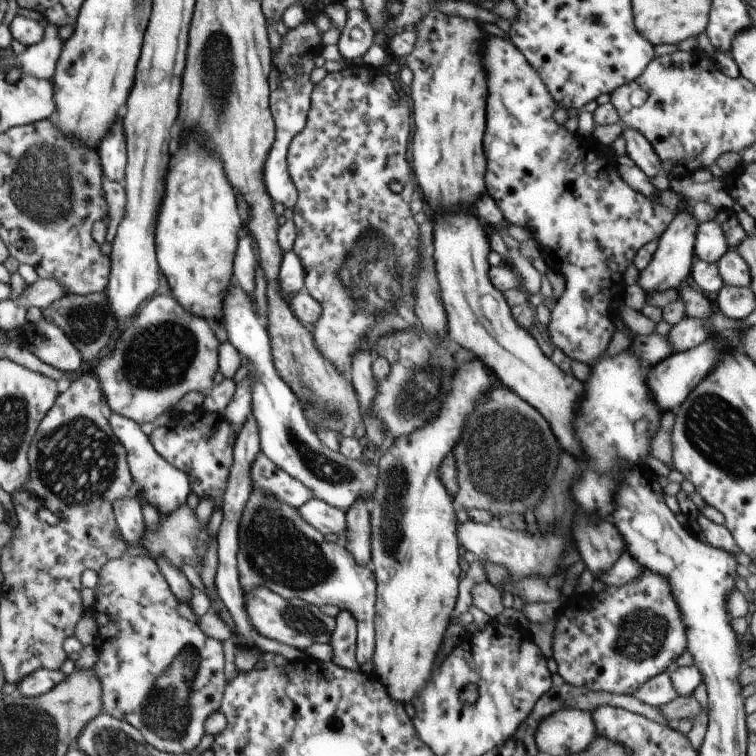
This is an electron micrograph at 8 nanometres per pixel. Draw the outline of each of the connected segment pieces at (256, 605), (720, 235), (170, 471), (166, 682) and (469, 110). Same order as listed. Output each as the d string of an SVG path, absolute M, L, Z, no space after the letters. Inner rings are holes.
M258 586L252 594L243 594L246 616L254 630L268 640L272 639L307 653L312 644L326 644L335 628L335 618L326 616L317 606L304 600L286 600L266 586Z
M716 221L699 224L698 230L696 230L694 254L701 261L717 263L728 249L724 231L716 224Z
M112 414L111 425L112 430L115 430L115 434L128 451L128 466L131 467L134 475L134 490L140 490L140 498L138 499L144 499L148 504L157 508L162 516L168 516L168 514L176 512L176 508L186 504L191 492L188 476L182 470L178 470L172 464L168 464L154 450L148 435L142 432L140 425L120 414Z
M124 554L122 558L117 558L108 562L106 566L98 574L98 587L95 588L97 593L97 603L94 604L93 617L98 624L98 634L93 641L93 645L100 650L100 656L94 665L94 672L99 675L100 682L103 683L103 711L106 714L114 716L120 720L124 720L140 730L140 734L144 736L144 740L158 748L158 750L170 754L189 753L198 748L200 740L206 734L204 722L210 714L220 711L221 700L227 685L225 677L224 650L222 642L204 634L204 631L198 626L198 623L190 622L186 618L182 618L176 608L178 608L178 600L170 590L168 581L164 578L164 574L158 568L157 562L152 560L150 556L136 556L136 554Z
M431 10L420 20L420 22L415 26L416 34L418 34L418 38L416 38L416 46L414 46L414 50L410 52L408 56L406 56L406 66L410 68L413 72L413 80L412 86L409 86L409 90L407 92L407 99L409 99L410 104L412 106L412 121L414 122L414 134L412 134L412 168L414 171L414 178L418 180L418 186L422 188L422 192L424 192L424 196L426 196L426 200L432 204L432 208L436 208L436 206L452 206L452 202L468 202L468 204L472 204L474 200L476 200L476 196L484 190L484 172L486 172L486 156L484 156L484 150L482 150L482 138L484 138L484 130L486 130L486 100L488 100L488 76L486 76L486 70L484 70L484 66L482 66L482 32L478 30L478 23L475 20L466 20L466 18L458 18L458 16L448 16L447 13L438 12L438 10Z

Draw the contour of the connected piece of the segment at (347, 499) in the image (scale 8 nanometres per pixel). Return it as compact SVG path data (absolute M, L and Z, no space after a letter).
M235 281L226 290L221 321L229 343L249 362L249 376L252 378L251 414L258 424L261 452L278 468L284 469L306 486L314 498L342 512L348 512L356 500L364 498L370 502L372 494L376 492L378 470L362 460L349 459L340 452L334 452L320 442L315 430L306 422L300 400L284 379L276 374L267 327L256 316L250 294L244 292Z

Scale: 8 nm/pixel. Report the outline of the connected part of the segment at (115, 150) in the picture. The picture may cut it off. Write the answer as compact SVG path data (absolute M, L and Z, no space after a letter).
M116 120L116 124L112 126L112 130L98 144L97 153L103 174L109 180L112 180L112 182L122 184L125 177L127 150L124 128L122 128L120 120Z

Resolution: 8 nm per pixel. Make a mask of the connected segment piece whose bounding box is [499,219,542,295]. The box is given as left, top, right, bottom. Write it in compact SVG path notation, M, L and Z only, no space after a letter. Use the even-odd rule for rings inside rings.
M502 220L499 227L499 234L509 250L509 263L518 272L522 279L521 288L528 295L535 295L539 293L541 288L541 275L532 263L520 253L520 242L514 240L512 236L508 236L509 222Z

